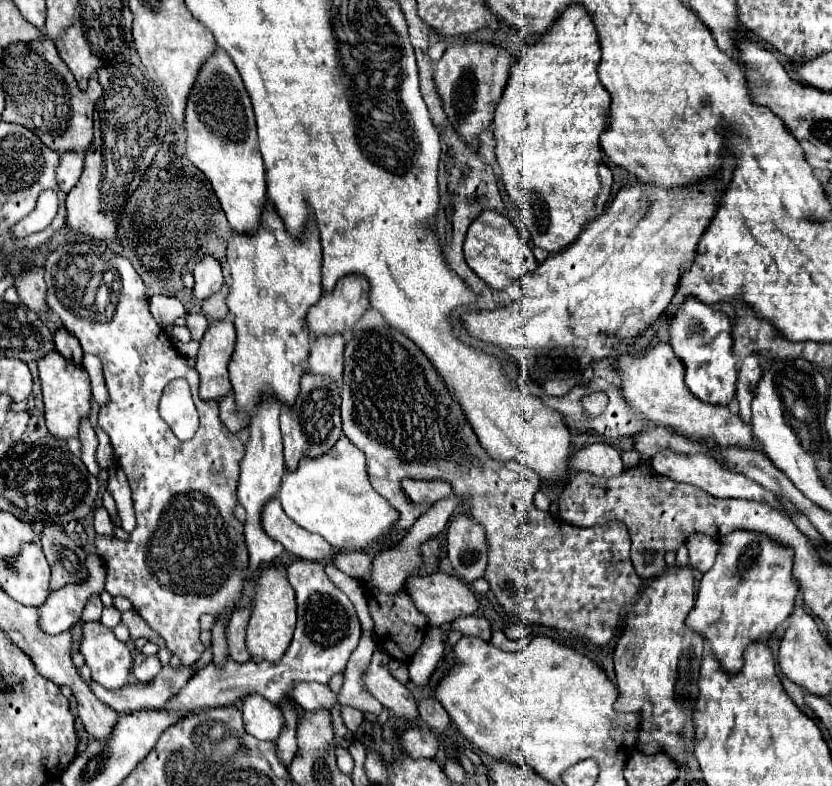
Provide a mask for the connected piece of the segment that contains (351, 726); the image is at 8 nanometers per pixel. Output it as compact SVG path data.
M342 706L342 708L340 708L340 714L342 714L342 720L344 720L344 724L346 724L346 728L348 728L350 732L356 732L356 728L364 722L364 716L362 716L360 710Z

